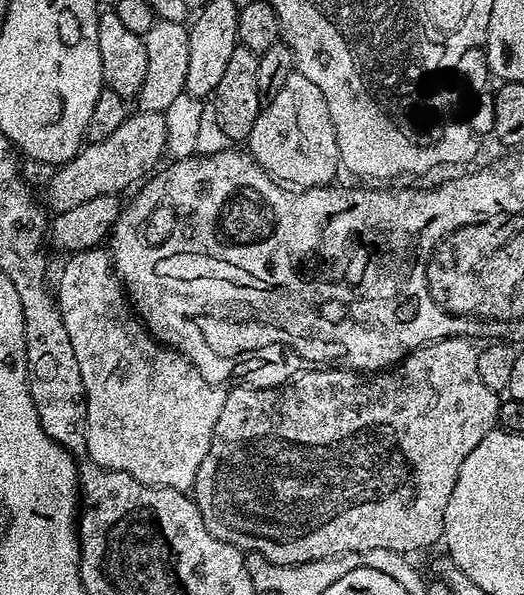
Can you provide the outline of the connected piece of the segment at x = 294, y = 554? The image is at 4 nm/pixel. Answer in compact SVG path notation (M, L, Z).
M442 338L439 342L427 342L418 350L414 350L407 358L403 358L389 372L359 372L357 370L308 370L280 386L270 386L267 390L257 390L251 386L235 385L226 390L224 408L220 408L220 420L216 420L216 428L212 436L212 444L208 448L208 456L204 456L204 464L200 464L200 472L196 472L196 480L192 487L194 503L200 508L200 516L216 536L216 540L224 540L237 550L264 556L272 564L299 566L312 560L324 560L341 554L366 552L369 549L392 549L406 554L410 550L422 550L425 546L434 546L443 541L444 512L448 508L448 500L452 496L452 488L456 488L456 476L460 476L460 464L468 460L468 452L488 436L499 425L499 395L488 388L480 380L478 367L479 347L469 338Z

